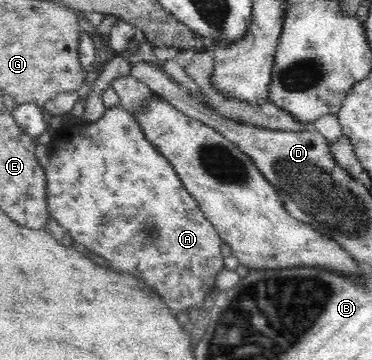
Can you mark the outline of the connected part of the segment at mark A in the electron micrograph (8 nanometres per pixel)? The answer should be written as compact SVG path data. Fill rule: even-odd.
M122 105L106 109L103 116L96 122L74 122L64 124L53 133L52 143L48 146L50 161L48 166L43 167L46 176L45 183L47 195L47 207L51 213L51 218L56 219L58 224L62 225L73 238L74 241L81 243L85 248L90 250L92 254L100 256L108 262L110 270L120 271L120 273L128 273L136 279L142 281L147 287L154 289L158 295L162 295L162 299L166 301L166 305L170 307L170 311L174 311L174 315L180 315L184 311L190 311L192 307L203 309L206 299L215 291L216 277L218 273L225 269L225 258L222 257L220 246L221 238L217 230L213 227L204 212L200 209L198 202L189 194L185 188L183 181L175 172L172 164L166 159L145 137L139 123L134 115L124 109Z

